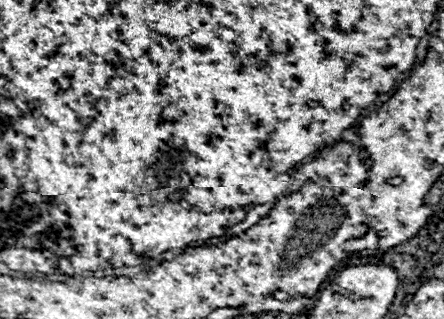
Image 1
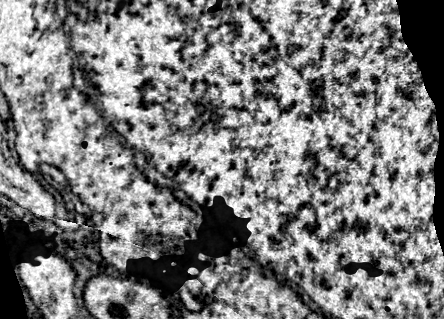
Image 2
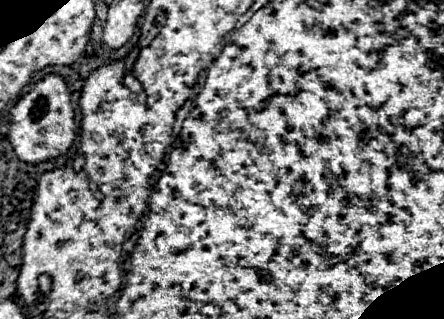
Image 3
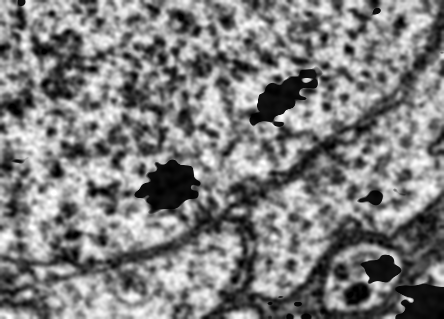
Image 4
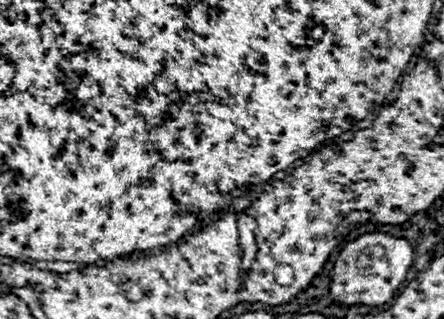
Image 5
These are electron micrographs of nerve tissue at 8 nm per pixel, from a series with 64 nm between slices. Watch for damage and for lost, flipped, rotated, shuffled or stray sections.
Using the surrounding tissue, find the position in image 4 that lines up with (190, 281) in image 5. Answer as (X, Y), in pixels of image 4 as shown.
(189, 274)

